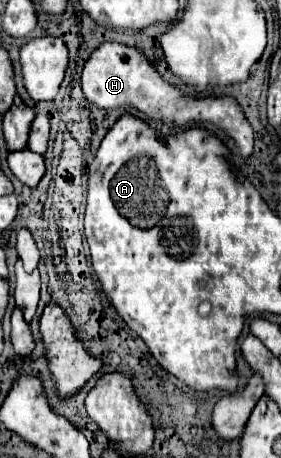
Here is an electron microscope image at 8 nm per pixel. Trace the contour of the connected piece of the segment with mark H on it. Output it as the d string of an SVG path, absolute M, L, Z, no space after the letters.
M103 42L85 62L83 74L81 74L81 86L85 98L105 110L113 108L133 108L141 112L149 124L213 124L221 128L229 138L235 140L235 146L239 150L239 156L245 160L253 152L253 128L245 120L239 104L231 96L221 98L193 98L183 94L179 88L167 84L159 72L147 62L147 58L125 44L117 42Z

